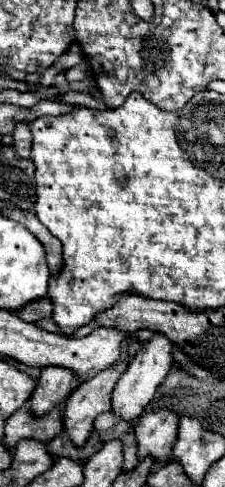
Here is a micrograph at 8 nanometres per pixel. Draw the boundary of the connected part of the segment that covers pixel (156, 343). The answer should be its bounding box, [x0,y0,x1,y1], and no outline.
[111,334,173,422]

